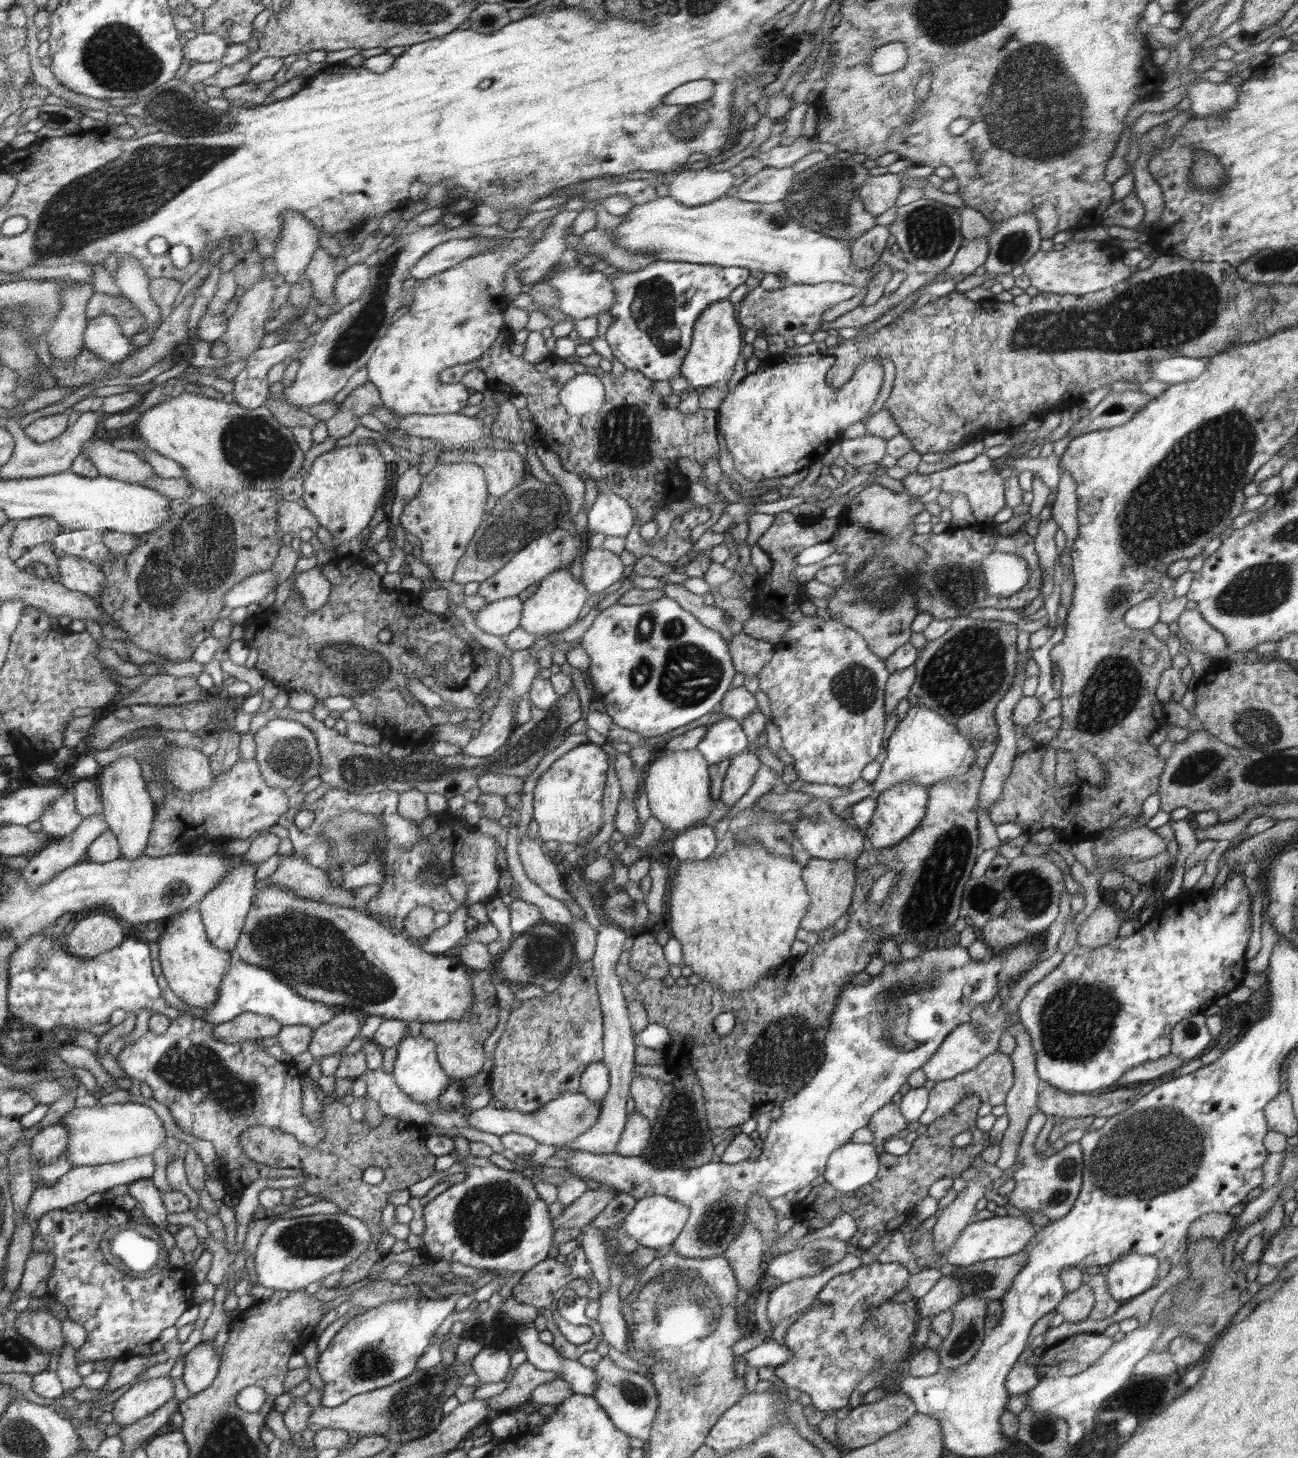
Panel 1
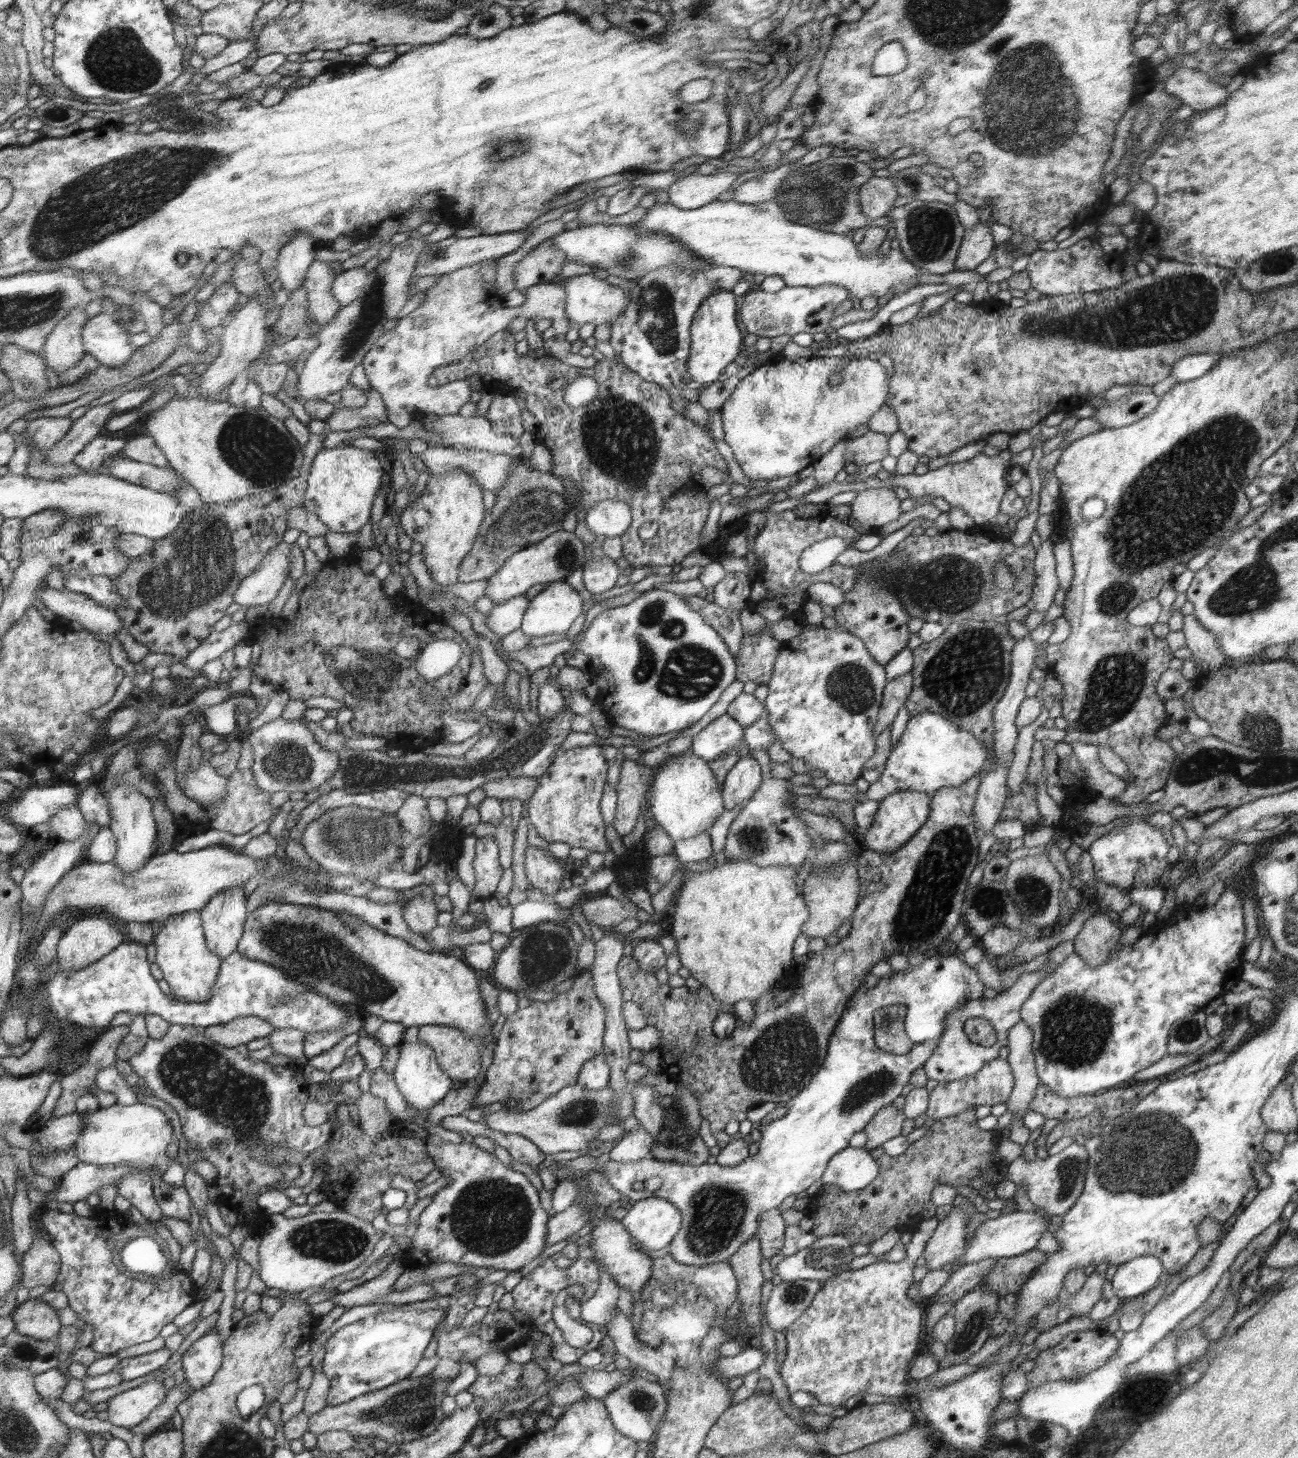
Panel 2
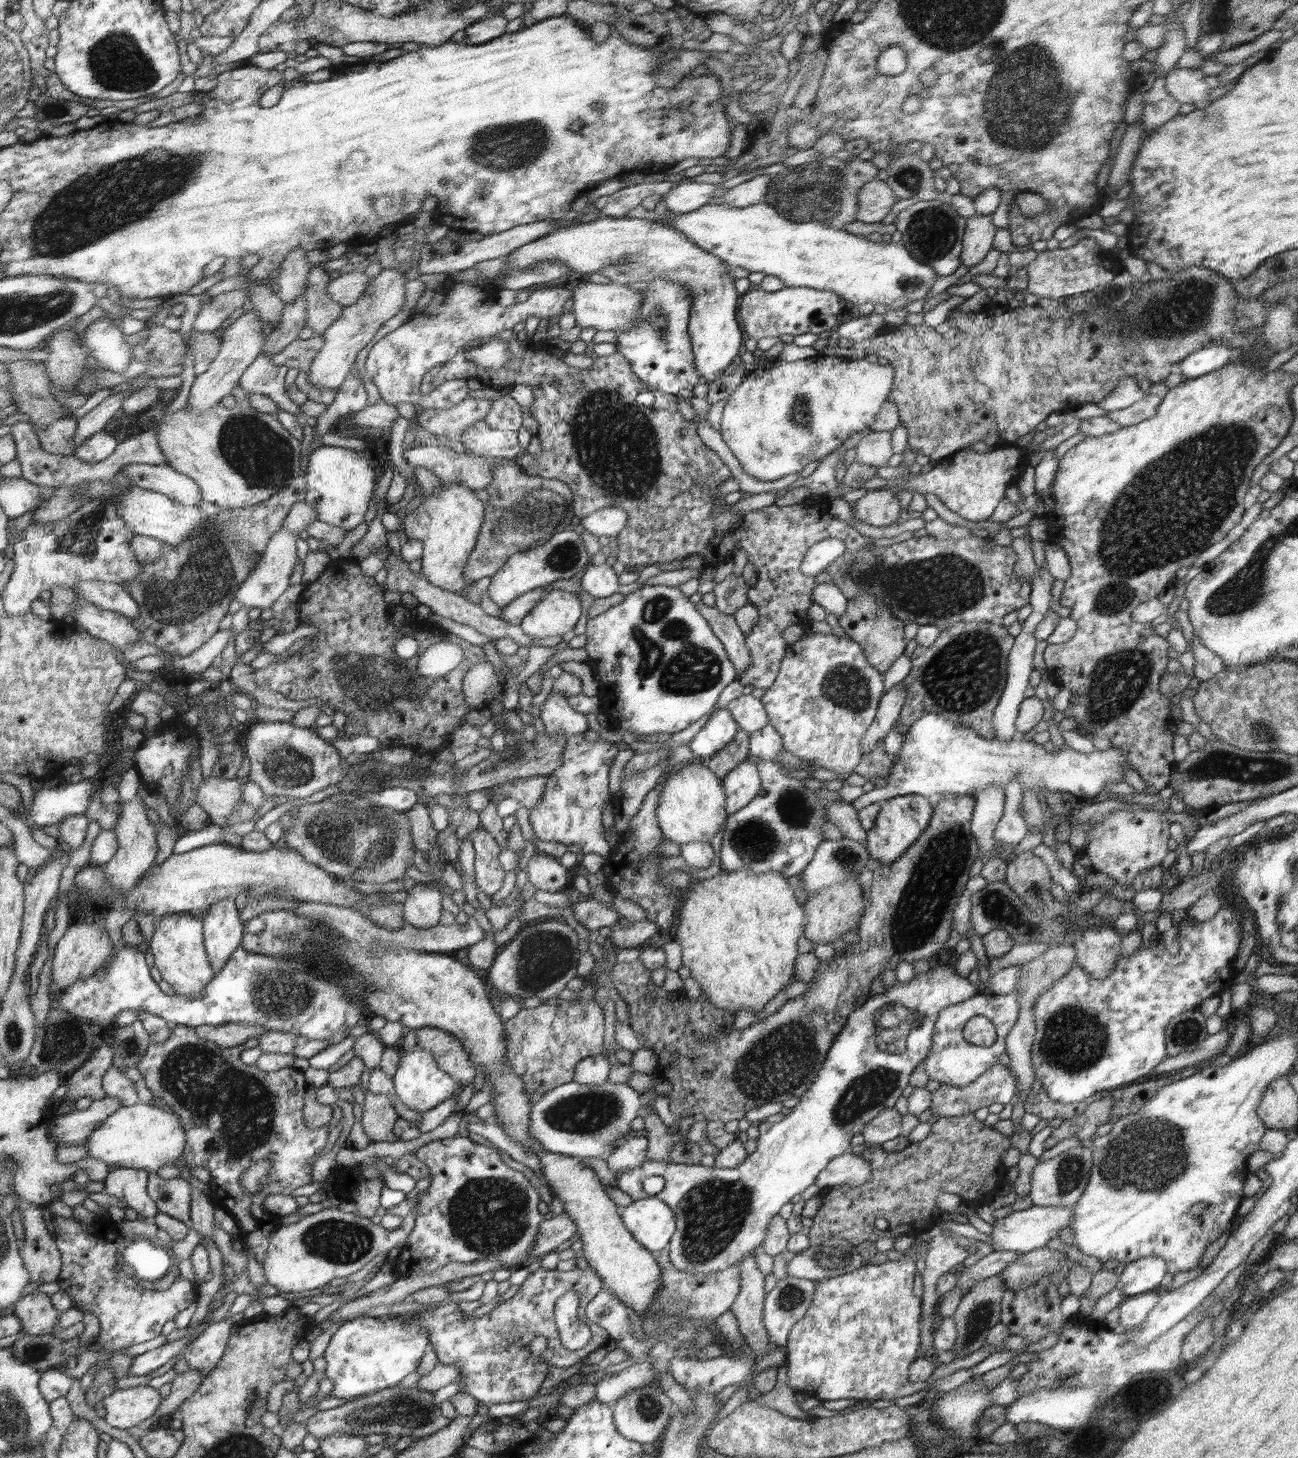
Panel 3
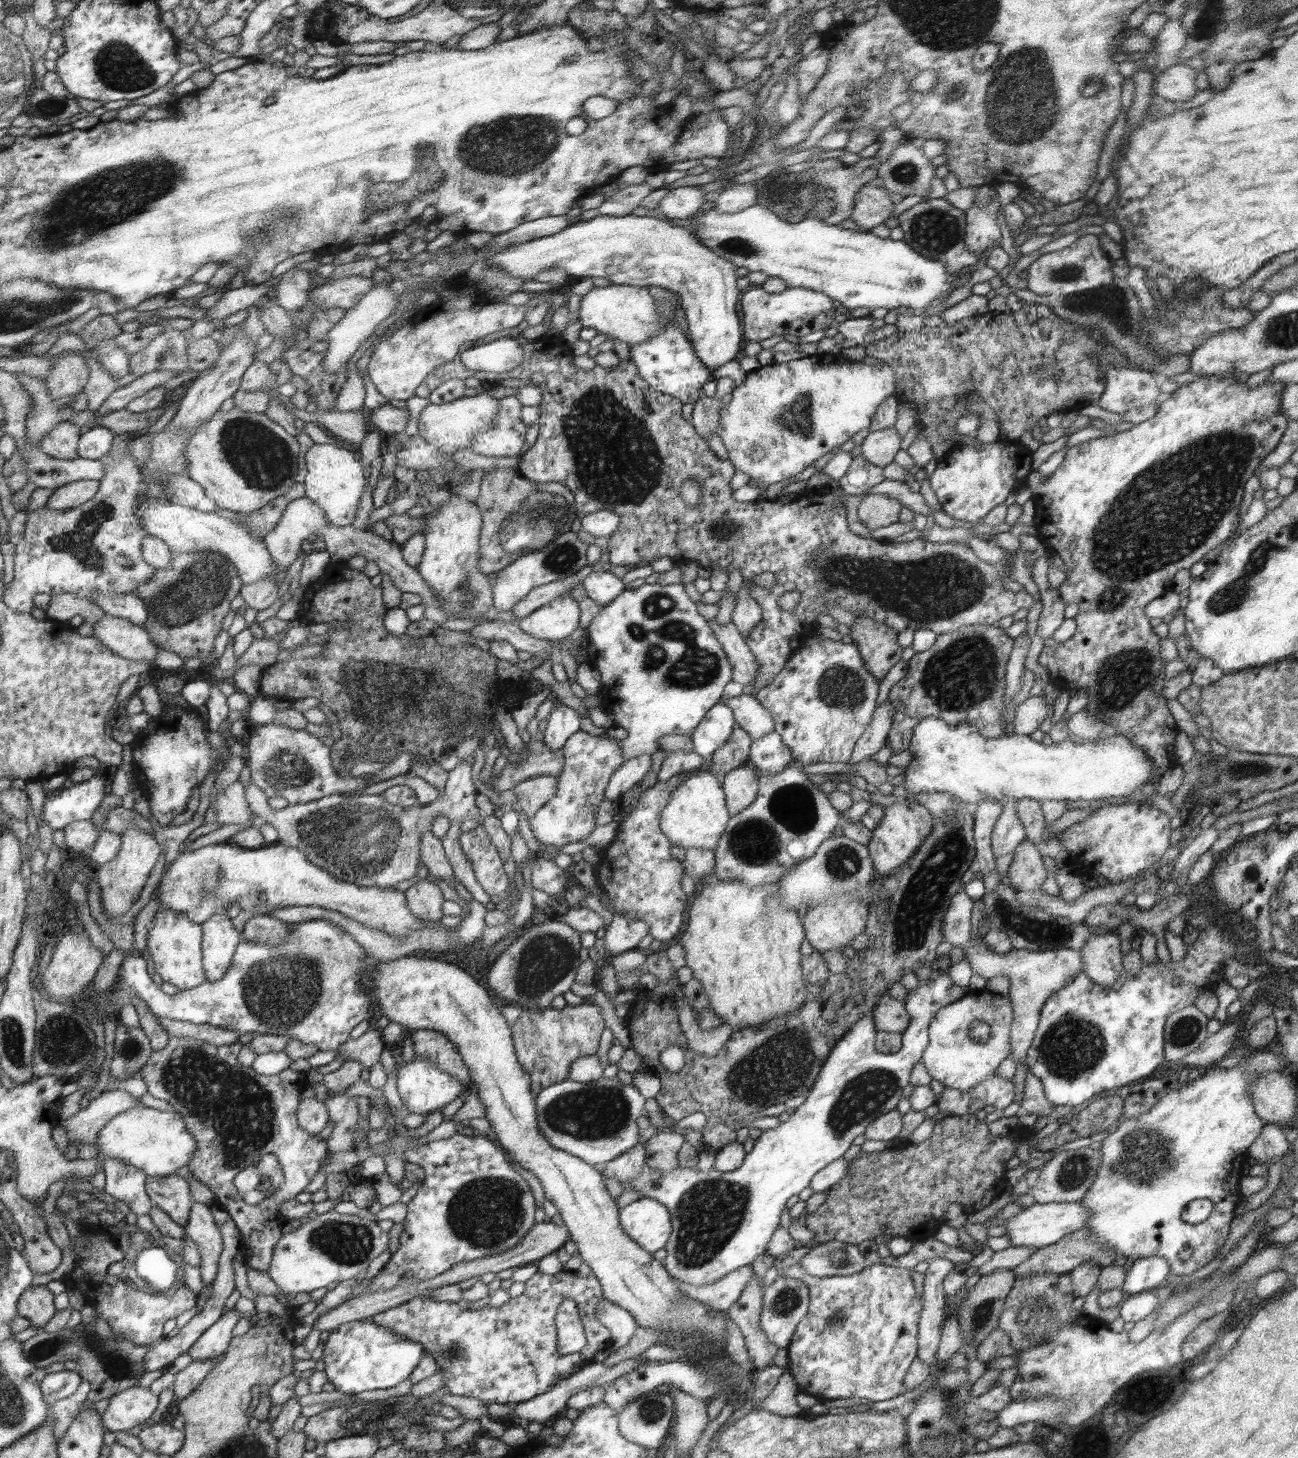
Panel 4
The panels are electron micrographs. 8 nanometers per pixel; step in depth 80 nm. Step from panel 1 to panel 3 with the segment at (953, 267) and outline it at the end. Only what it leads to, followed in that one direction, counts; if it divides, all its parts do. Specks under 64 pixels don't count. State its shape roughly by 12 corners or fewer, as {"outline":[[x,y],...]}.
{"outline":[[990,215],[967,219],[961,270],[982,262],[999,229]]}

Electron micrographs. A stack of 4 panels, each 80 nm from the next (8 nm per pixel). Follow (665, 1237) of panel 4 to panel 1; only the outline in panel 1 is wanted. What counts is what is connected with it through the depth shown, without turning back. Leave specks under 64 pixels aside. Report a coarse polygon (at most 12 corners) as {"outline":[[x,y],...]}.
{"outline":[[669,1196],[636,1201],[621,1229],[640,1247],[674,1244],[689,1208]]}

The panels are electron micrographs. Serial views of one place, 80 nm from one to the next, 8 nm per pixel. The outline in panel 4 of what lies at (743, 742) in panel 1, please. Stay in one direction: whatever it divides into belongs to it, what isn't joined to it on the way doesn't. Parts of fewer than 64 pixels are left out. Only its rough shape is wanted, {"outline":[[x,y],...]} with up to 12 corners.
{"outline":[[714,704],[690,735],[693,752],[709,760],[728,742],[733,709]]}

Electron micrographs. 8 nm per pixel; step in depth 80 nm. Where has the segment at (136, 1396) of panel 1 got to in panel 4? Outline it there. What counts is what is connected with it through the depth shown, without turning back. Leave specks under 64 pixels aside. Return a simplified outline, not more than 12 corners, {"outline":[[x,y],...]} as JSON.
{"outline":[[127,1388],[103,1413],[109,1432],[130,1431],[150,1420],[158,1395]]}

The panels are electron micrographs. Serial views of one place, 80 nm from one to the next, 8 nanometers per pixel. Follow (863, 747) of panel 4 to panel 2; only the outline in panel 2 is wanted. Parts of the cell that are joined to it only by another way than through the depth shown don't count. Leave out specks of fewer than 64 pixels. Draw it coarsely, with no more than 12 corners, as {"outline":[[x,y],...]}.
{"outline":[[912,672],[886,684],[876,730],[892,724],[913,690]]}

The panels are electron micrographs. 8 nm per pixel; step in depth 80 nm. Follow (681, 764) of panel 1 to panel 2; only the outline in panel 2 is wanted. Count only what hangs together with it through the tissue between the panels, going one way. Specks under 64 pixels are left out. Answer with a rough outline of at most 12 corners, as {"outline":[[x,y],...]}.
{"outline":[[688,752],[655,768],[653,819],[674,842],[713,826],[724,794]]}

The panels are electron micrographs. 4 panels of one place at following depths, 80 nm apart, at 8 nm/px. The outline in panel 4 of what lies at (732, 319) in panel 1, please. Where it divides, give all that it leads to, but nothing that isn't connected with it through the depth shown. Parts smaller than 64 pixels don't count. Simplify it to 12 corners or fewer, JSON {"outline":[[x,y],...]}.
{"outline":[[593,213],[485,259],[679,296],[714,372],[743,324],[736,266],[690,228]]}

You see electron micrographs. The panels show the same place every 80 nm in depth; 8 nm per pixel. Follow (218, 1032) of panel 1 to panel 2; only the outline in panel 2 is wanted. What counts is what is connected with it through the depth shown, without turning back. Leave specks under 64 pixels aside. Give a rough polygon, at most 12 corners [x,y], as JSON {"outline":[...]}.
{"outline":[[257,1016],[205,1027],[218,1044],[234,1048],[276,1030]]}

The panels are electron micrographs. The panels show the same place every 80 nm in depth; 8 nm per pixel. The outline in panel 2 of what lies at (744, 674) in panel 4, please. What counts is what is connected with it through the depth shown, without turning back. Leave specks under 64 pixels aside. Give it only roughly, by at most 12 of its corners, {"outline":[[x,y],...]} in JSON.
{"outline":[[686,595],[690,608],[721,634],[736,657],[745,636],[739,611],[703,595]]}

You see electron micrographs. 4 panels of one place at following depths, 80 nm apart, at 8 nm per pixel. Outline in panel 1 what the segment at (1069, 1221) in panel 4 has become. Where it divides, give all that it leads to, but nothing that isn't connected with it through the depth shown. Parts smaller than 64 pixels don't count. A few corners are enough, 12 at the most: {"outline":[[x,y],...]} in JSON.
{"outline":[[1010,1215],[972,1222],[945,1252],[948,1268],[1020,1253],[1035,1235]]}

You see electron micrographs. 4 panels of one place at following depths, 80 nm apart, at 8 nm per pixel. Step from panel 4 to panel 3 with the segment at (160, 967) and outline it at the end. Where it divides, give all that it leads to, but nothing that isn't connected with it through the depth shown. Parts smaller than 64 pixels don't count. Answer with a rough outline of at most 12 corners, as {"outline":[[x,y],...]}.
{"outline":[[164,915],[146,944],[178,994],[214,978],[204,924]]}

